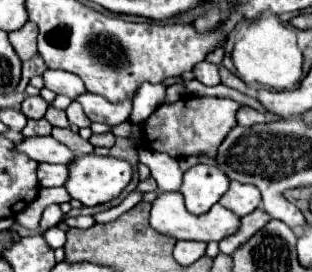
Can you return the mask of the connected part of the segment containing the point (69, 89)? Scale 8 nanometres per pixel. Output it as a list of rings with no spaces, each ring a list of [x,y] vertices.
[[[47,70],[43,74],[43,78],[45,78],[45,86],[49,90],[53,90],[55,94],[63,94],[63,96],[67,96],[71,100],[85,94],[85,90],[87,90],[79,76],[69,74],[65,70]]]

